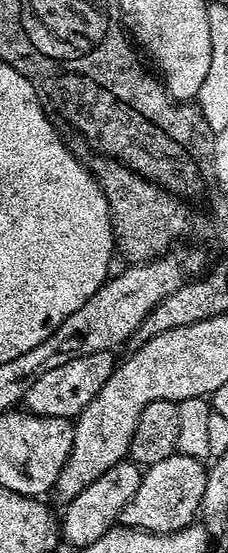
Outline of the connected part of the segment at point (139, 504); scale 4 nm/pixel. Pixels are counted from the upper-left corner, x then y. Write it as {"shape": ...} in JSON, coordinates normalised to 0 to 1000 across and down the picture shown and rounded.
{"shape":[[[785,819],[728,826],[728,834],[662,839],[618,857],[605,892],[588,892],[535,920],[522,944],[548,953],[596,953],[610,960],[671,960],[697,967],[846,951],[882,922],[912,850],[882,832]]]}

